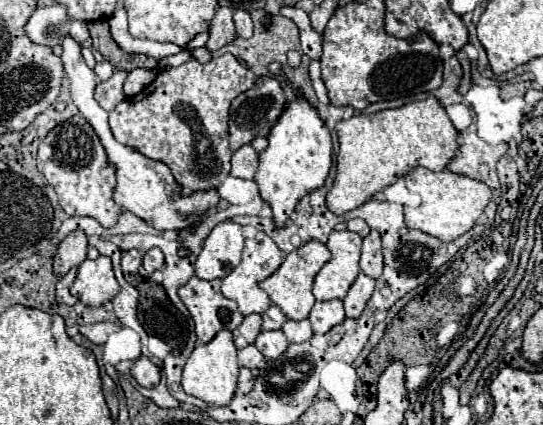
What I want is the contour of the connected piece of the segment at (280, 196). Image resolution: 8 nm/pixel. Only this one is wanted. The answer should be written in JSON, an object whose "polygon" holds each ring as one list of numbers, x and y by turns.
{"polygon":[[299,95,297,101,293,101,285,107,283,115,275,123,275,127,271,129,269,145,267,145,265,151,259,153,259,167,257,167,257,173,255,173,255,183,259,185,261,199,273,209,273,221,275,221,277,227,285,225,289,221,291,213,295,211,295,207,297,207,297,203,301,201,303,195,307,195,307,193,325,185,325,179,327,179,329,169,331,169,331,155,333,155,333,149,331,149,329,129,325,127,325,123,317,115,317,111]]}

